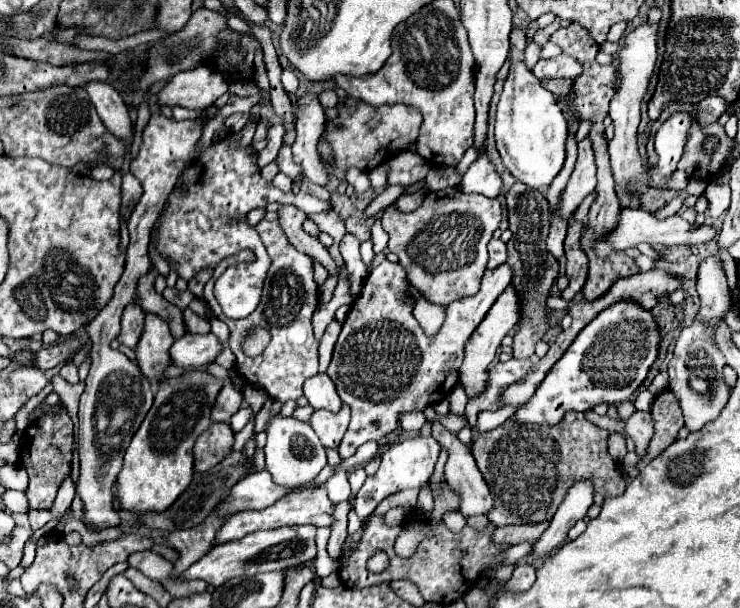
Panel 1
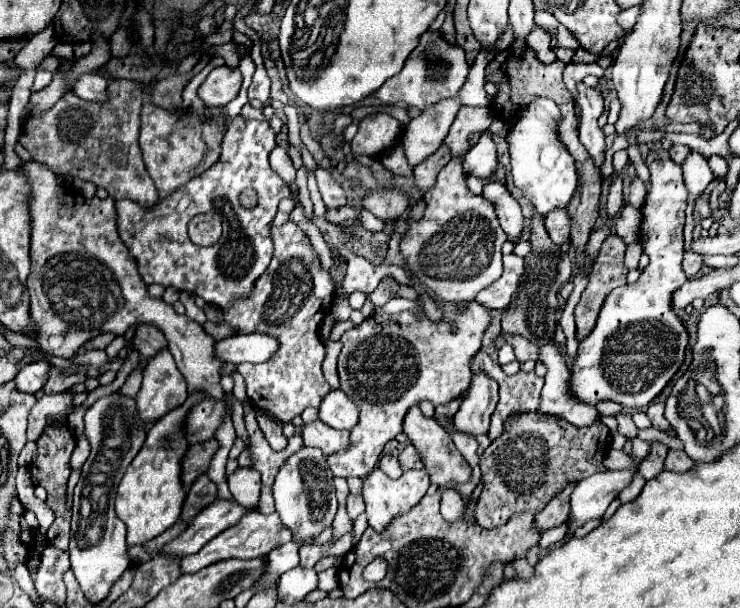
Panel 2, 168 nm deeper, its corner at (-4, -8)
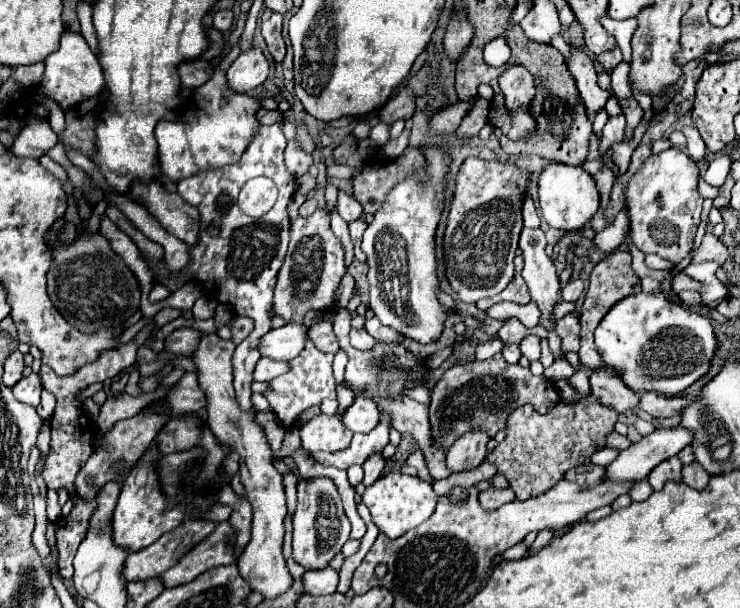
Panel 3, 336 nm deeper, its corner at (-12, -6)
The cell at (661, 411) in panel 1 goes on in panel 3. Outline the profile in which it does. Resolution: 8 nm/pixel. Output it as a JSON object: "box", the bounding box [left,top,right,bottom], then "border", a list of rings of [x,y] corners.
{"box":[682,460,710,490],"border":[[[696,460],[682,468],[682,480],[692,488],[698,488],[698,490],[704,488],[708,484],[708,478],[710,478],[710,474]]]}

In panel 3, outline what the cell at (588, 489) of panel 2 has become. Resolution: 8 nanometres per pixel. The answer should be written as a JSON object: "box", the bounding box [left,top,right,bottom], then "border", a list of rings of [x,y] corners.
{"box":[604,426,692,484],"border":[[[678,426],[670,430],[654,430],[640,442],[632,444],[628,450],[622,450],[616,462],[608,464],[604,480],[618,484],[644,480],[654,466],[658,466],[662,460],[676,456],[690,442],[692,432],[686,428]]]}

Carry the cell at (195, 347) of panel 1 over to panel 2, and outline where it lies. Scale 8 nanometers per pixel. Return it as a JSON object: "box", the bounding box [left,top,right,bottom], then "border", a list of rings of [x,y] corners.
{"box":[216,332,280,364],"border":[[[260,332],[238,334],[216,342],[216,356],[230,364],[242,364],[242,362],[262,364],[268,358],[272,358],[272,354],[276,354],[278,346],[280,346],[278,338],[268,334]]]}

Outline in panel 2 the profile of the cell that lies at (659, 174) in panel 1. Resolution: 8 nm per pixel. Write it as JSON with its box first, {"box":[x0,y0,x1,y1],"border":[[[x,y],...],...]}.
{"box":[572,160,688,408],"border":[[[656,160],[648,166],[650,186],[646,188],[640,238],[644,238],[644,252],[650,256],[648,268],[634,284],[620,286],[608,294],[604,306],[598,314],[594,330],[578,346],[578,356],[572,366],[572,392],[578,400],[596,404],[598,400],[614,400],[624,408],[644,408],[648,406],[674,378],[674,374],[684,364],[684,352],[688,348],[688,332],[682,318],[672,310],[672,294],[686,282],[682,272],[682,230],[684,230],[684,210],[688,192],[682,180],[682,168],[674,160]]]}

